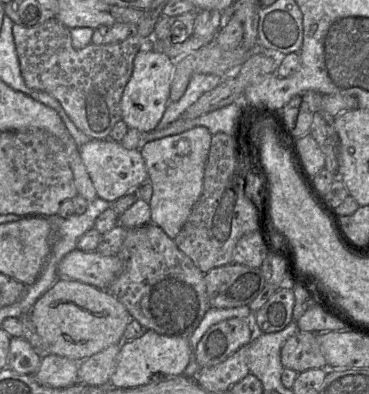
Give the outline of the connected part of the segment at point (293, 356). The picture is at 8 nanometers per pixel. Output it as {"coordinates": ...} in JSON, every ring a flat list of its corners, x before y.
{"coordinates":[[300,331,282,346,280,359,284,368,298,373,309,369,326,369,326,360,321,352,315,333]]}

